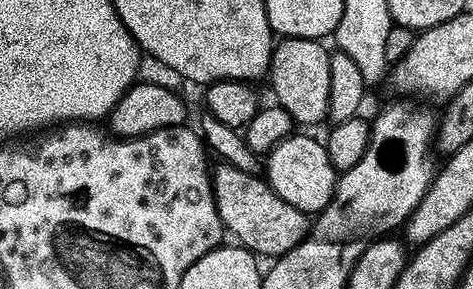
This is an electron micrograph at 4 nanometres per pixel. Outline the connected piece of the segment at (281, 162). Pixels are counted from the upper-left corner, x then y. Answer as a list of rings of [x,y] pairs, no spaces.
[[[291,134],[268,156],[268,182],[274,192],[288,205],[307,213],[320,213],[330,203],[336,186],[336,172],[326,152],[325,142],[309,139],[306,135]]]

